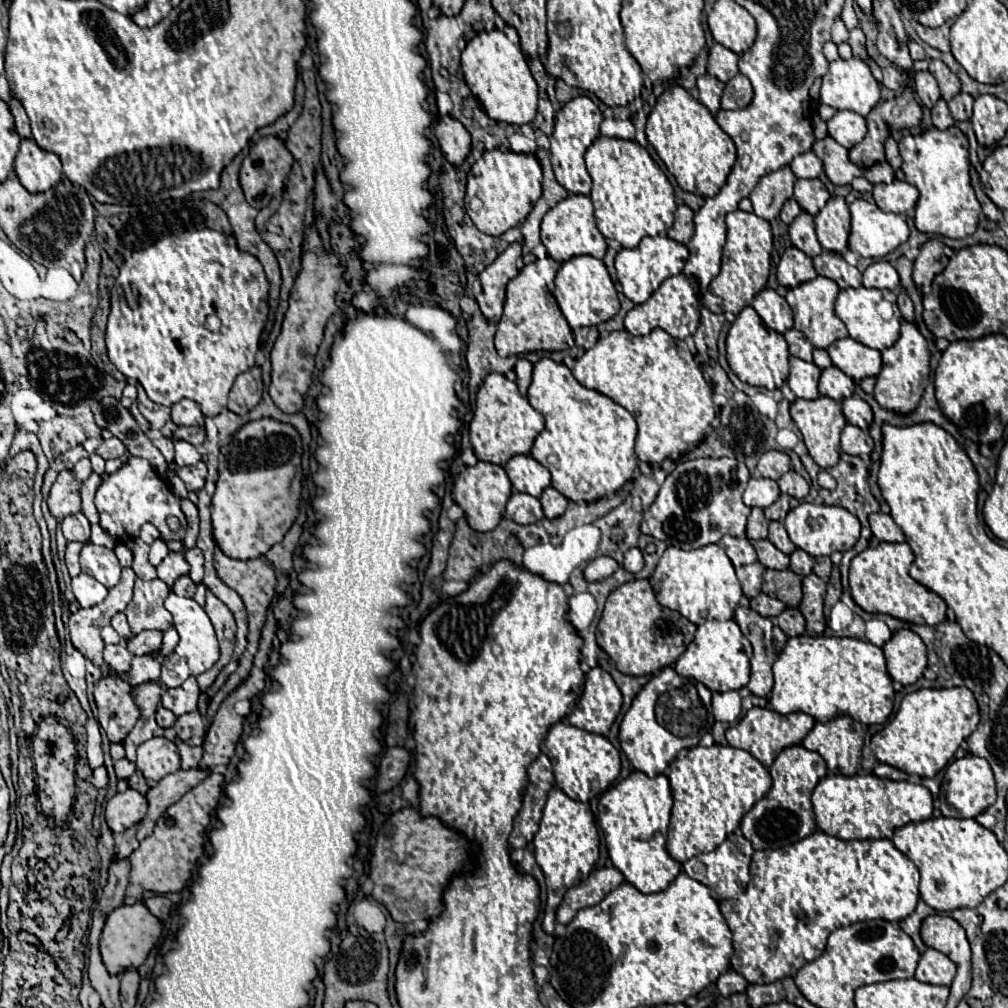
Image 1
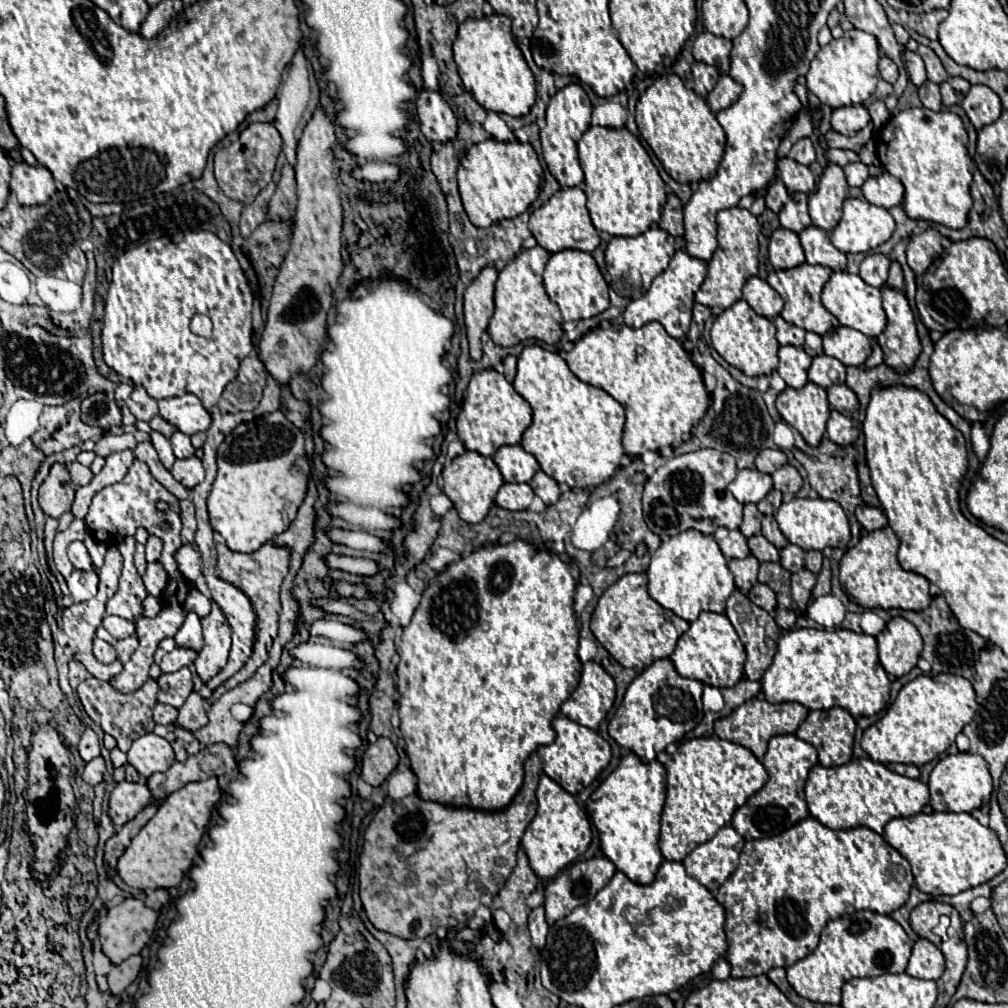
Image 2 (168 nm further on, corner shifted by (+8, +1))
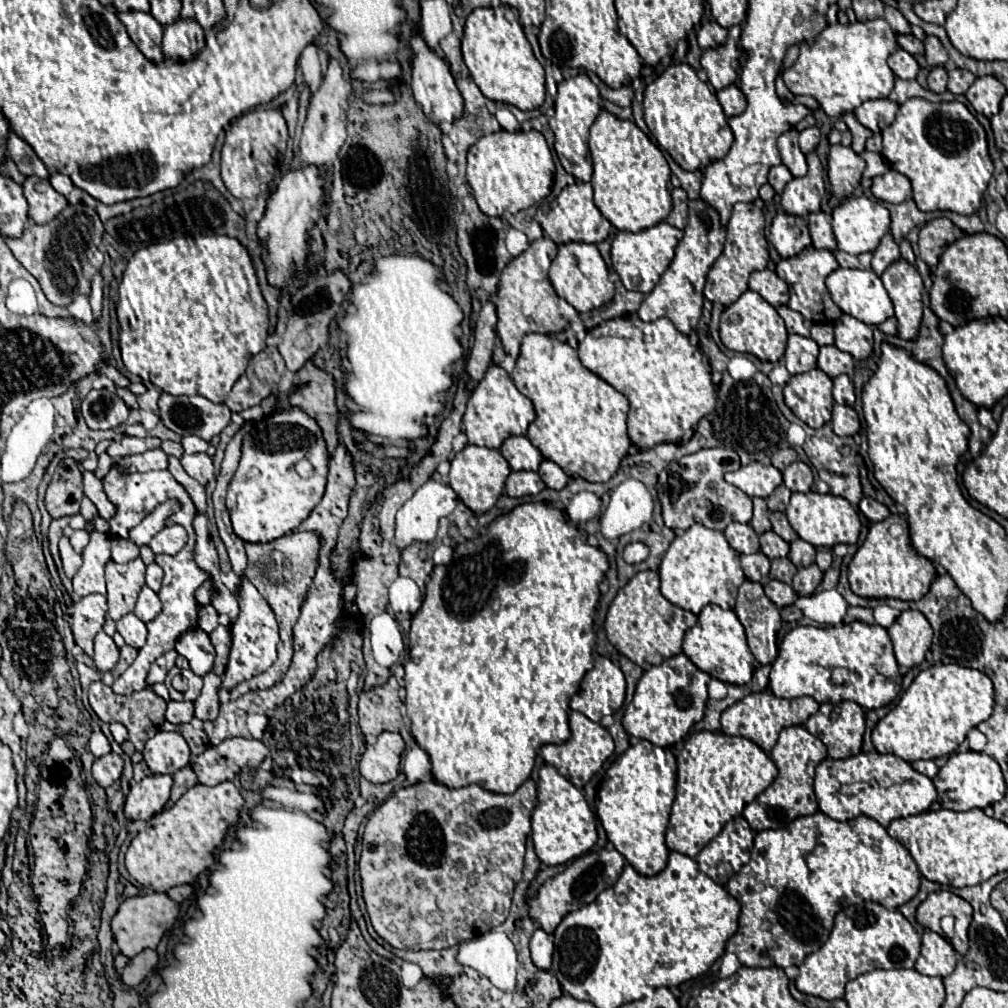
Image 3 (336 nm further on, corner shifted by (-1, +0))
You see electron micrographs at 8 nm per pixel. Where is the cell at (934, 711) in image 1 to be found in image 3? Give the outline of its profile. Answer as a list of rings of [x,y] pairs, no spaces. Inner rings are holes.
[[[958,664],[930,666],[908,686],[900,702],[874,726],[872,742],[880,754],[894,754],[906,762],[934,760],[952,754],[966,734],[990,718],[994,710],[994,688],[990,678]]]

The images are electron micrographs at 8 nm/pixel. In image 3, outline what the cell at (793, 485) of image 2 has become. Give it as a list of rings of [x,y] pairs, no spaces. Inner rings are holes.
[[[794,462],[784,468],[784,486],[790,492],[810,492],[812,488],[812,470],[804,462]]]

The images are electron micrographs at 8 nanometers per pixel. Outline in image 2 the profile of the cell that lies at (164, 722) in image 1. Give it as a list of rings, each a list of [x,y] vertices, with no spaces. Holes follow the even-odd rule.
[[[157,703],[157,707],[153,709],[153,721],[161,725],[171,725],[177,721],[177,709],[165,703]]]

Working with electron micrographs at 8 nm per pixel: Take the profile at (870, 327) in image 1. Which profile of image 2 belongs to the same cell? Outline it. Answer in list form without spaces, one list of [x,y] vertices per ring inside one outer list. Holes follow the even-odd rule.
[[[833,271],[831,279],[825,283],[821,301],[829,313],[833,313],[841,325],[853,327],[867,337],[877,337],[881,329],[885,329],[885,311],[881,305],[881,291],[877,287],[867,285],[859,275],[851,275],[847,271]]]

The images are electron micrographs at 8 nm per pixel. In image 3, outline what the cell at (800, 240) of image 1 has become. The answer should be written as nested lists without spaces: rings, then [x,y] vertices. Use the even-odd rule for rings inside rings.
[[[812,152],[808,158],[808,174],[804,178],[794,178],[786,184],[782,192],[782,208],[786,214],[798,214],[806,218],[812,212],[820,210],[822,196],[826,194],[824,178],[822,178],[822,164],[818,160],[818,154]]]

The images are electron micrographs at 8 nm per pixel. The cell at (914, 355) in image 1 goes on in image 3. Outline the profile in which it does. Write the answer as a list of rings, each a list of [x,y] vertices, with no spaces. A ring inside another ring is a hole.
[[[904,260],[894,262],[882,274],[884,288],[894,304],[898,320],[898,336],[902,340],[916,340],[922,322],[922,278],[914,266]]]

